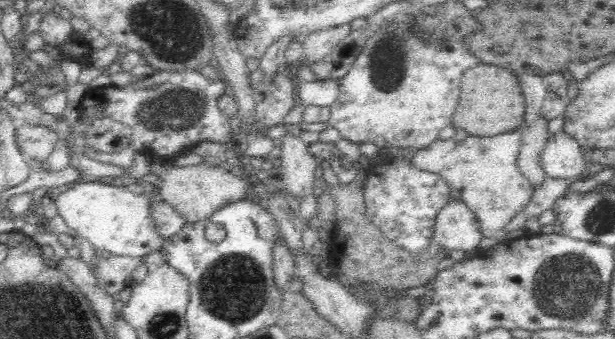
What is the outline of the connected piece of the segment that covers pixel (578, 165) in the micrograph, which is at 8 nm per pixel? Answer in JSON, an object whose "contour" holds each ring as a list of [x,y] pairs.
{"contour":[[[561,129],[550,133],[541,155],[545,175],[571,177],[583,171],[587,153],[577,143],[577,138]]]}

